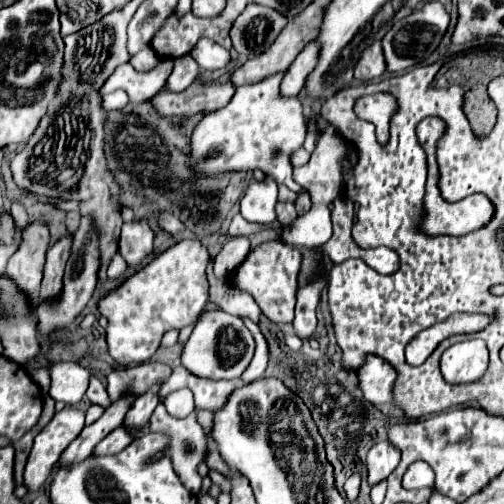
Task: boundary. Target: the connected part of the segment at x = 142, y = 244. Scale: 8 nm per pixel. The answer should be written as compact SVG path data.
M145 220L123 224L121 238L119 238L119 250L129 266L135 266L153 250L153 238L155 238L153 228L149 228Z

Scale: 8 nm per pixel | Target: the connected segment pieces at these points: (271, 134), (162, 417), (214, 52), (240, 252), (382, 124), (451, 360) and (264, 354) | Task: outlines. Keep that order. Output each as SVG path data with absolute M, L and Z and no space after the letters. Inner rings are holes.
M273 74L273 76L267 76L259 82L239 86L237 94L233 96L233 100L225 108L213 112L213 114L205 114L203 120L197 124L197 128L193 132L193 138L191 138L189 164L193 168L197 168L197 172L205 172L205 174L229 172L229 170L255 170L255 168L259 168L263 172L269 172L269 174L273 174L277 184L285 184L289 190L299 194L295 206L298 216L302 216L311 210L311 199L308 194L301 193L299 184L295 184L293 178L291 178L293 167L291 166L290 156L293 150L303 146L303 140L305 140L305 134L307 134L307 124L305 124L305 118L303 118L301 98L299 96L283 96L281 90L279 90L281 80L283 80L283 74Z
M159 404L151 414L151 432L169 434L169 454L173 468L181 478L183 486L191 492L199 492L201 476L197 474L197 464L205 460L205 434L197 422L197 414L191 412L187 418L173 418Z
M201 38L201 42L197 42L197 46L191 50L191 58L199 64L201 70L209 72L225 68L229 64L229 52L213 44L213 40L209 38Z
M237 236L237 238L231 238L223 244L221 252L213 258L213 268L215 268L215 276L217 278L223 278L223 276L229 276L235 268L241 266L241 262L247 258L249 254L249 238L245 236Z
M391 94L363 96L355 104L355 114L361 120L375 124L379 144L386 144L389 139L390 120L395 110L397 110L397 104Z
M465 340L453 344L445 354L442 354L440 369L443 378L451 384L471 383L484 375L488 362L489 352L483 340ZM479 366L483 370L479 370Z
M255 350L255 356L253 356L251 364L241 374L241 382L243 384L249 384L249 382L255 382L255 380L263 378L263 372L267 368L267 362L269 362L269 350Z

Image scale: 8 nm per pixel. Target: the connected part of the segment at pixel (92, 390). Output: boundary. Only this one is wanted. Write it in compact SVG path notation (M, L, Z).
M91 376L91 384L89 384L89 388L87 388L87 398L89 398L91 404L97 404L97 406L101 406L101 408L107 408L107 406L111 404L105 386L103 386L95 376Z

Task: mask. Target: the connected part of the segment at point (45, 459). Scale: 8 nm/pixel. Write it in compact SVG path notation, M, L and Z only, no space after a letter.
M63 408L35 436L35 444L25 466L25 484L29 492L35 492L45 484L53 464L59 460L63 450L79 436L83 426L85 412L75 408Z

